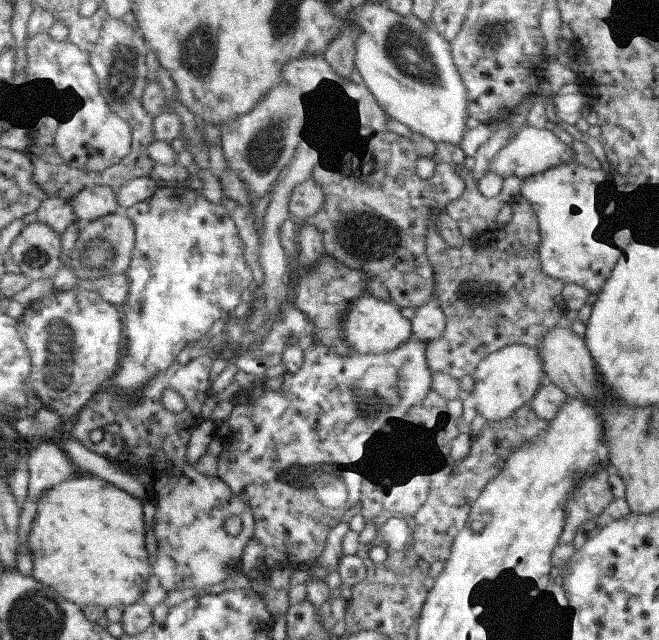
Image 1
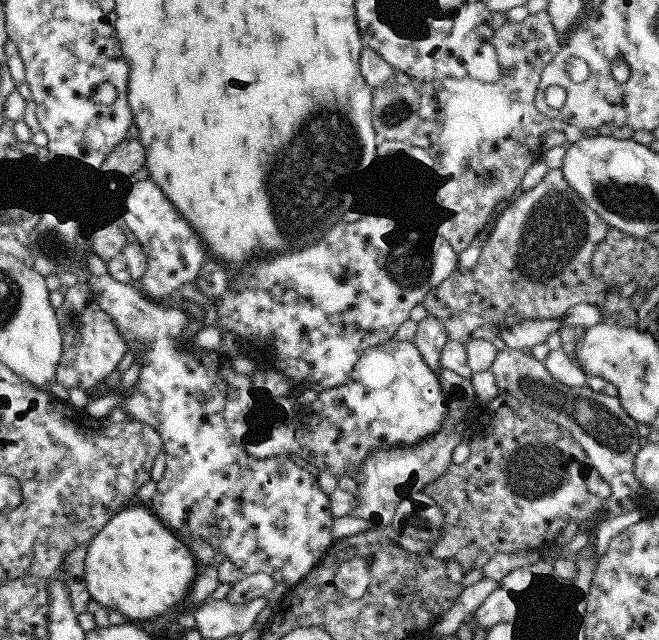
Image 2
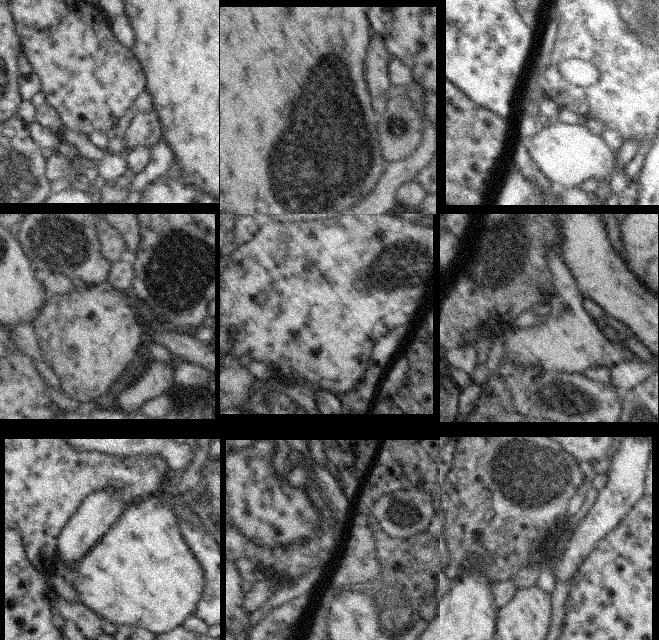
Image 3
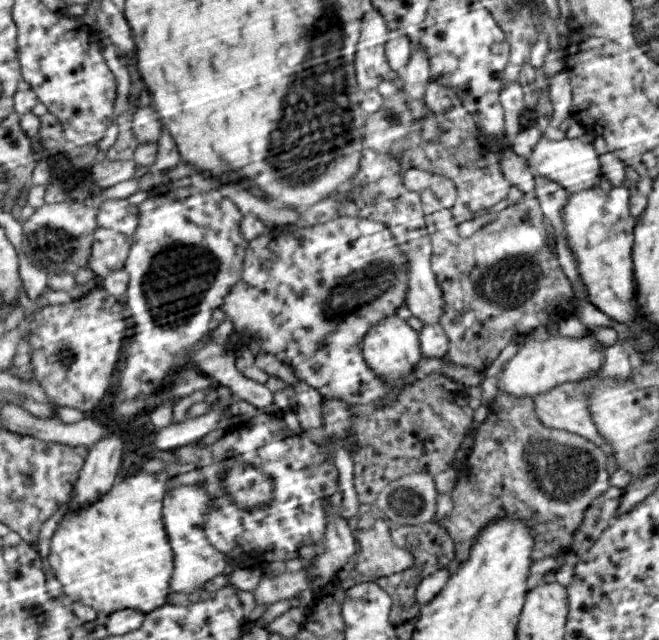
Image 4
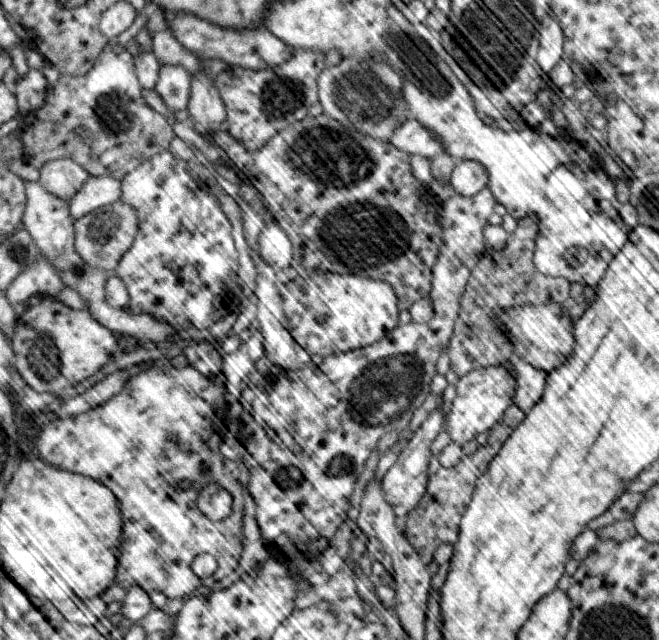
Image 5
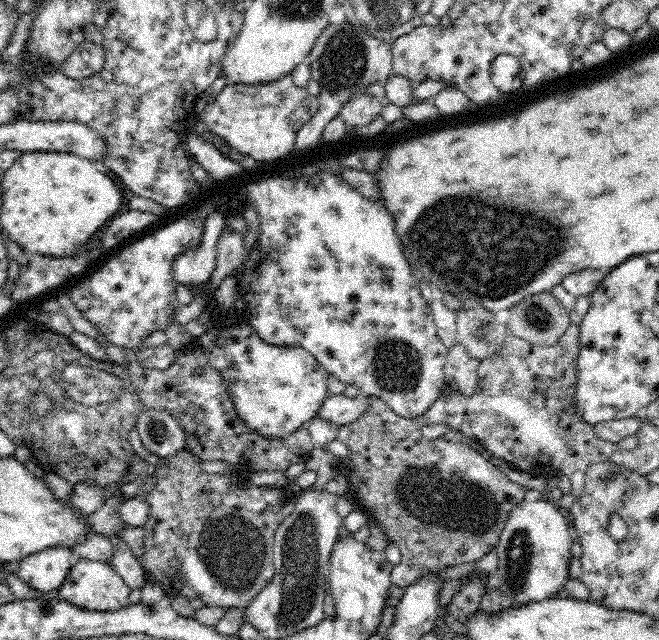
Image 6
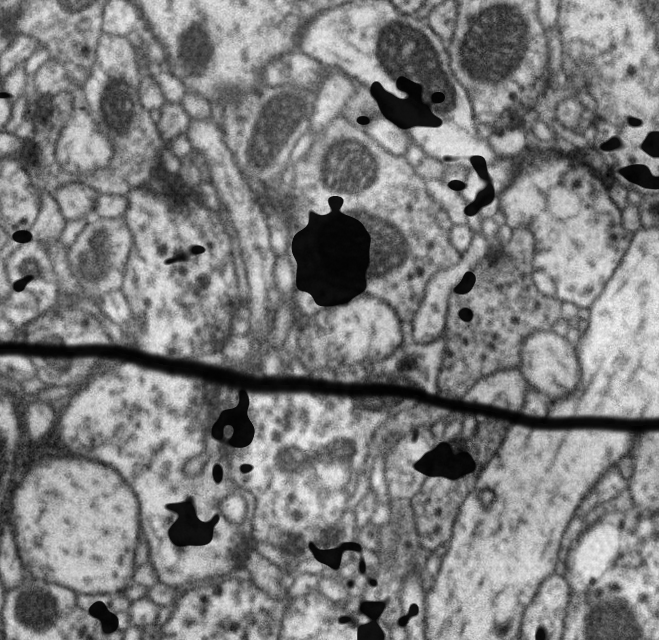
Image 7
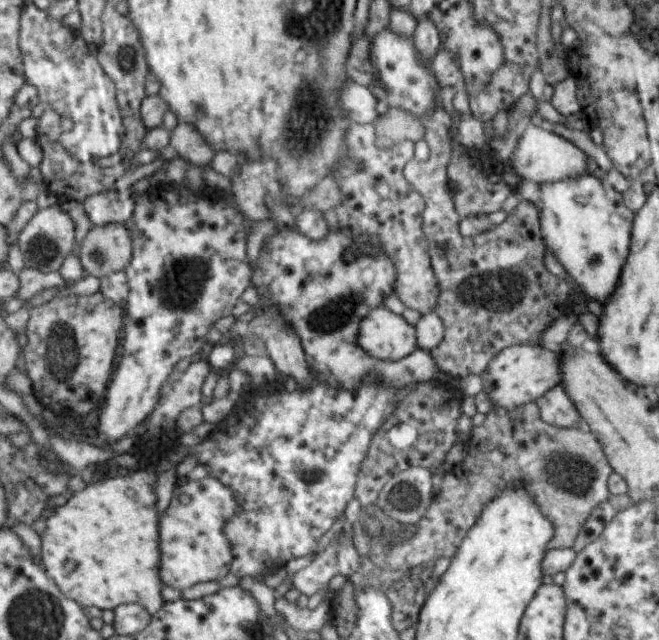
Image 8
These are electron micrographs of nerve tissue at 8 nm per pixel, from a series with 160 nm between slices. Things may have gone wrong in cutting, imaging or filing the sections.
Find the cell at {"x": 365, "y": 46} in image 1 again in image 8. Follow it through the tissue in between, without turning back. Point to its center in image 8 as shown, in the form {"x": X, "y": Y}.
{"x": 411, "y": 88}

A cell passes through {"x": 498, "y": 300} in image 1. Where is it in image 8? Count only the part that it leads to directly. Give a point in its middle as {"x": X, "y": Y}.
{"x": 494, "y": 292}

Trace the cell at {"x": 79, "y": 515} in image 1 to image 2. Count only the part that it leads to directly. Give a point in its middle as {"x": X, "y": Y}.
{"x": 136, "y": 566}

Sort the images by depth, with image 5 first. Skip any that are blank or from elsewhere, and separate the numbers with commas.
5, 7, 1, 8, 4, 3, 6, 2

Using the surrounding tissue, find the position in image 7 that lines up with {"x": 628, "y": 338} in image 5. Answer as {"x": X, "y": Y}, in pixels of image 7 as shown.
{"x": 626, "y": 356}

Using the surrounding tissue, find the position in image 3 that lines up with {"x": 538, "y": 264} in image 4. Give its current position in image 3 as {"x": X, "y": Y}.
{"x": 511, "y": 248}

